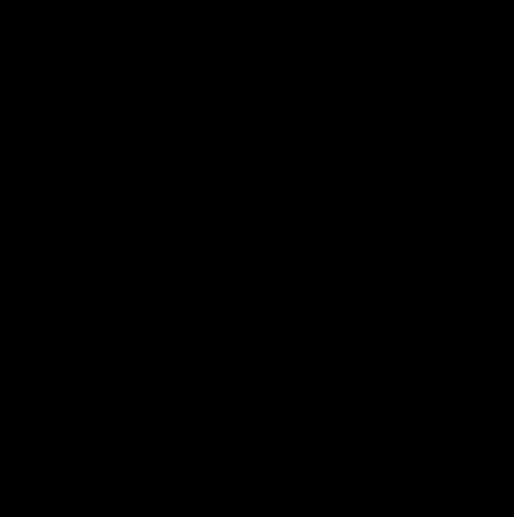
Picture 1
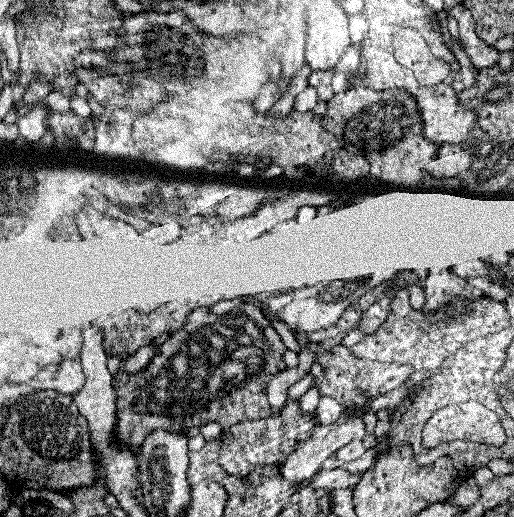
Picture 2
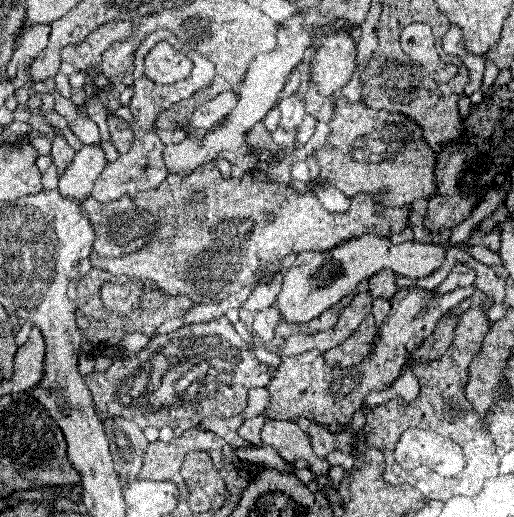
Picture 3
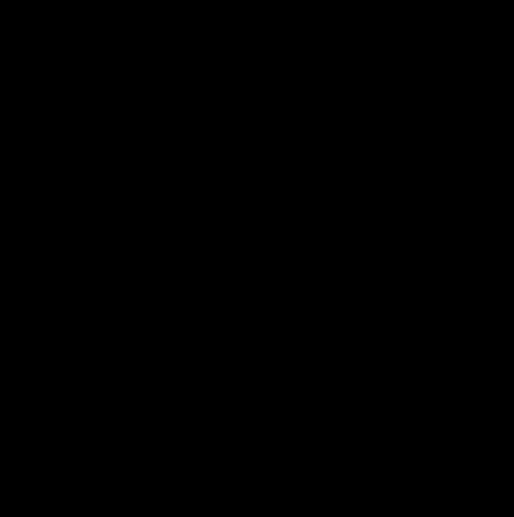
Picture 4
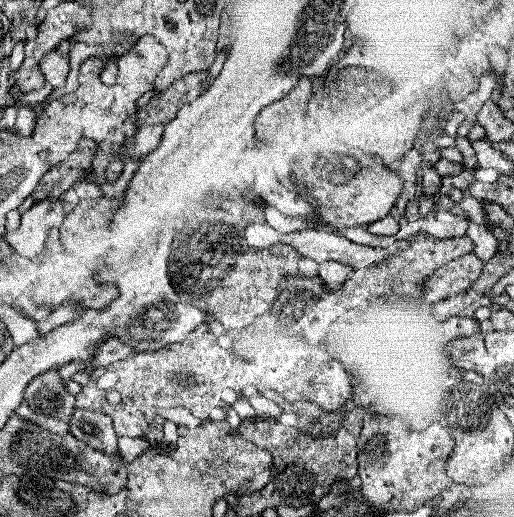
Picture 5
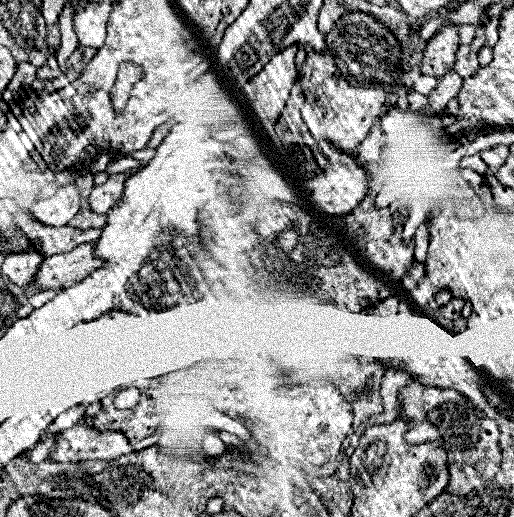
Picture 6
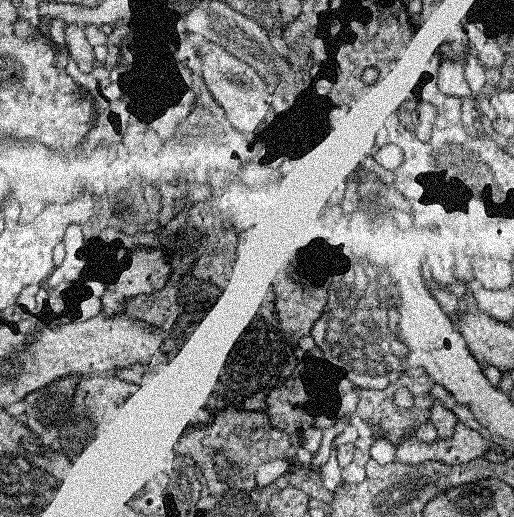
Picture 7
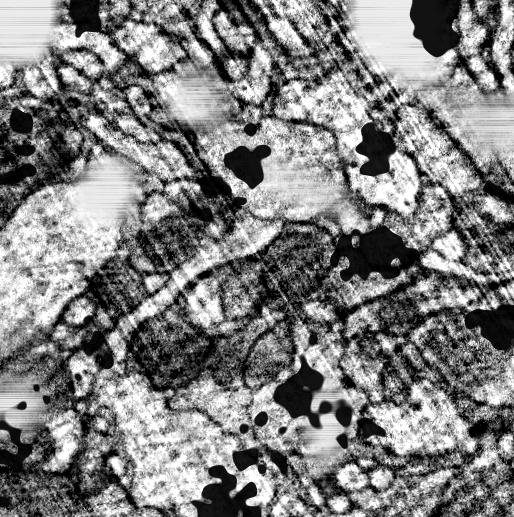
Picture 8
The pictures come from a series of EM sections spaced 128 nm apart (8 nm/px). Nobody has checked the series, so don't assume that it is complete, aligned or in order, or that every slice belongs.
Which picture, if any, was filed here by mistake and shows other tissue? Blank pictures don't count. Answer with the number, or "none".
8

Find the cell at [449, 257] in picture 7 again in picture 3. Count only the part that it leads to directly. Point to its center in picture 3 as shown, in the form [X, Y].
[143, 168]

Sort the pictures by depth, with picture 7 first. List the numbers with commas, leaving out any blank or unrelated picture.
7, 6, 5, 3, 2

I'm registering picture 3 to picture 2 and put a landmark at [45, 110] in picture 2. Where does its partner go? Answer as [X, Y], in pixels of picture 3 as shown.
[78, 107]

